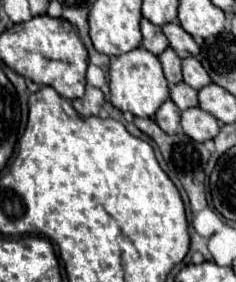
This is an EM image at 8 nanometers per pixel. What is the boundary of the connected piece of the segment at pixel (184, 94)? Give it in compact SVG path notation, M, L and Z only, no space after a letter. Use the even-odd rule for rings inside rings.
M178 82L178 84L172 86L172 90L170 90L170 100L172 100L180 110L186 110L186 108L198 106L198 92L196 92L194 88L190 88L188 84Z

